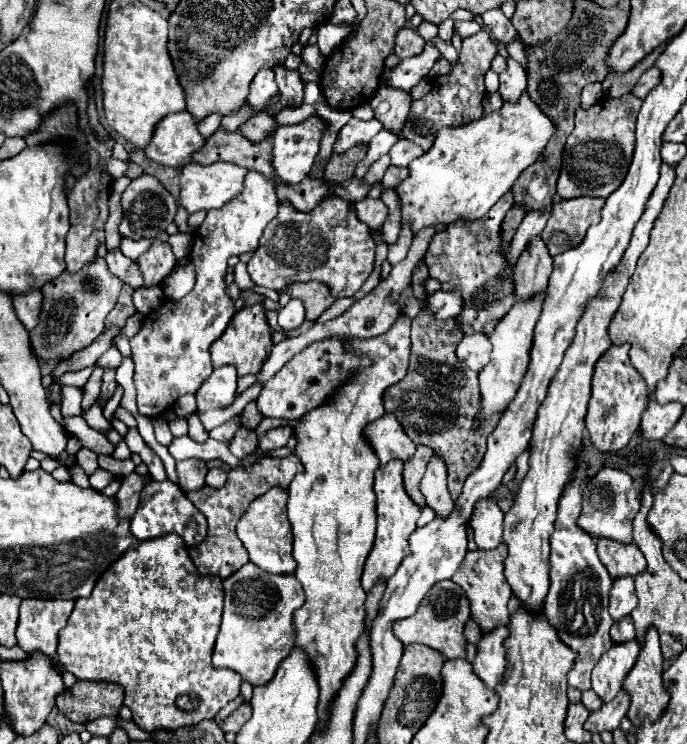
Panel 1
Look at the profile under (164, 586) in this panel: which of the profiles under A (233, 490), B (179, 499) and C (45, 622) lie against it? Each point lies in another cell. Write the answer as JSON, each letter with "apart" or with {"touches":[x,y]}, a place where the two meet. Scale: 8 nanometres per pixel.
{"A":{"touches":[197,569]},"B":{"touches":[167,533]},"C":{"touches":[62,628]}}

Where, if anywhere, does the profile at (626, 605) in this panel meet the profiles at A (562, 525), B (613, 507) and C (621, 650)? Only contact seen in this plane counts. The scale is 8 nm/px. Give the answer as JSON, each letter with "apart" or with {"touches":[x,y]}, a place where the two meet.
{"A":{"touches":[607,602]},"B":"apart","C":"apart"}

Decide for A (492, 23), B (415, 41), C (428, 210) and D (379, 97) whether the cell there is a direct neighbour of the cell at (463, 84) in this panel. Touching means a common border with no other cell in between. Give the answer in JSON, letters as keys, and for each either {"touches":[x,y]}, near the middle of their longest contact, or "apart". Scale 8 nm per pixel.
{"A":{"touches":[489,32]},"B":"apart","C":{"touches":[451,127]},"D":{"touches":[406,116]}}

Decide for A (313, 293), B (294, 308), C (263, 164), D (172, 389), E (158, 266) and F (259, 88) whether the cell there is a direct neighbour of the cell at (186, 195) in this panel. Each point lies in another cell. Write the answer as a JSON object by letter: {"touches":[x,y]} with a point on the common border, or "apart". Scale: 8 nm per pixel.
{"A":"apart","B":"apart","C":{"touches":[222,161]},"D":{"touches":[233,197]},"E":"apart","F":"apart"}

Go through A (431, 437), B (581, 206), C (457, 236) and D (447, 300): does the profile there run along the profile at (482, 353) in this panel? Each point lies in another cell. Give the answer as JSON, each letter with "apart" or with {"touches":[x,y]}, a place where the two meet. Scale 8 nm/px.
{"A":{"touches":[463,361]},"B":"apart","C":{"touches":[474,333]},"D":"apart"}

